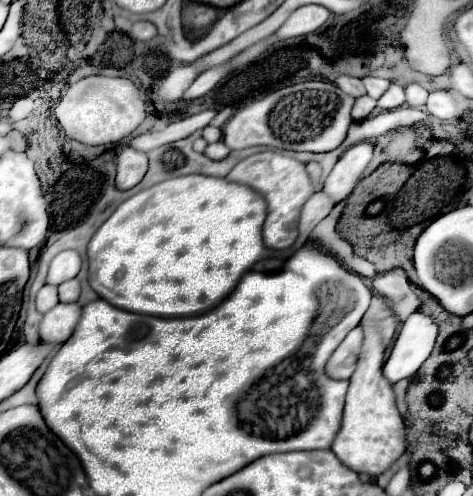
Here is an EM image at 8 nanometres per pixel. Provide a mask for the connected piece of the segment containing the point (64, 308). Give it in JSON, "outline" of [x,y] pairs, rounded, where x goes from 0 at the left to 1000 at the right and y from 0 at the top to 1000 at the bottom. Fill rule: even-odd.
{"outline":[[[127,609],[106,629],[93,633],[85,649],[85,685],[135,694],[152,677],[169,637],[173,637],[173,617],[165,609],[152,613]]]}

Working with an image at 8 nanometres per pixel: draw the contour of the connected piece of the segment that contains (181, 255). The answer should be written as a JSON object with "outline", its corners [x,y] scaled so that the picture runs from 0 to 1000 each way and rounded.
{"outline":[[[423,351],[347,363],[262,403],[207,460],[186,492],[190,577],[224,609],[288,633],[342,641],[431,633],[482,601],[503,565],[545,524],[575,516],[554,480],[558,444],[562,403],[524,375]]]}

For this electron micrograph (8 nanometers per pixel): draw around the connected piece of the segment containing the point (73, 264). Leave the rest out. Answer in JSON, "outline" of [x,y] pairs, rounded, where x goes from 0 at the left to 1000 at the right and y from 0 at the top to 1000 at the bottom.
{"outline":[[[140,504],[127,508],[110,532],[106,532],[106,548],[101,548],[101,573],[131,573],[135,565],[161,560],[165,548],[173,540],[173,520],[161,504]]]}

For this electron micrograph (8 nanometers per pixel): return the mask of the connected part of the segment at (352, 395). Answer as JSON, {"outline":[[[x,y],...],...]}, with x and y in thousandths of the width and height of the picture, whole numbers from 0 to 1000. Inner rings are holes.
{"outline":[[[765,645],[761,661],[770,665],[770,698],[757,726],[757,742],[740,762],[727,851],[698,907],[727,940],[744,944],[757,956],[778,956],[782,964],[795,964],[808,952],[816,952],[854,915],[858,883],[854,883],[854,851],[837,823],[829,774],[808,758],[812,706],[816,706],[808,698],[808,677],[795,661],[795,649],[786,645]]]}

